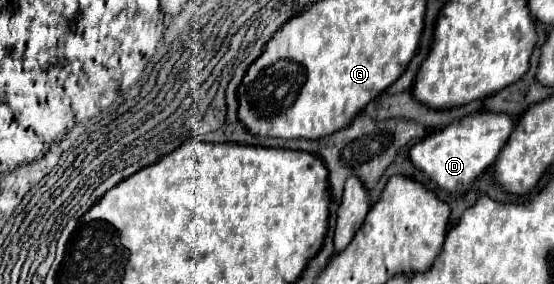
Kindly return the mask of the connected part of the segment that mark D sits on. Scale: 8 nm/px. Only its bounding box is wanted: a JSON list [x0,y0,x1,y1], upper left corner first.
[408,112,514,194]

